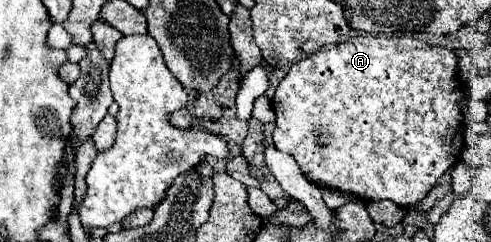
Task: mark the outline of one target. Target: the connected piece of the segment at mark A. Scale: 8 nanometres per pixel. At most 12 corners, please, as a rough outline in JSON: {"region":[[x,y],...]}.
{"region":[[350,37],[294,63],[274,147],[420,203],[464,149],[460,59]]}

